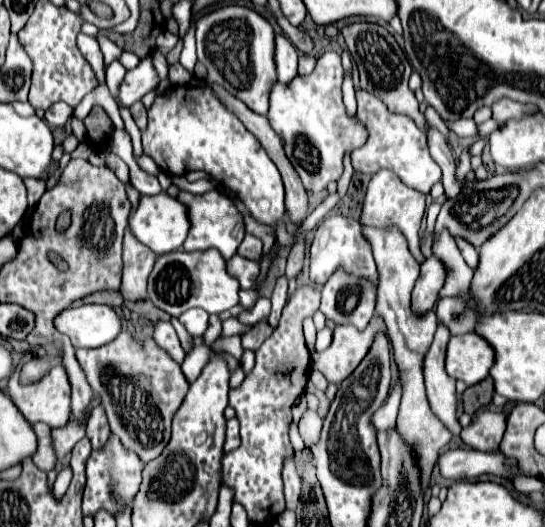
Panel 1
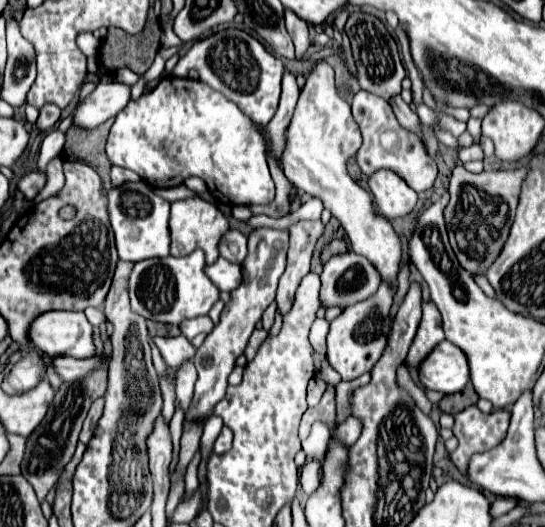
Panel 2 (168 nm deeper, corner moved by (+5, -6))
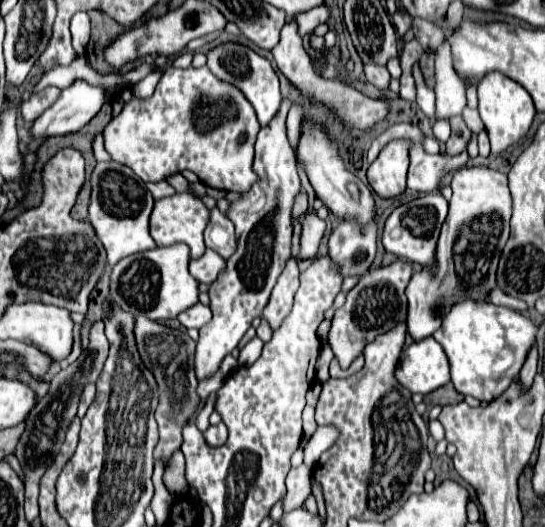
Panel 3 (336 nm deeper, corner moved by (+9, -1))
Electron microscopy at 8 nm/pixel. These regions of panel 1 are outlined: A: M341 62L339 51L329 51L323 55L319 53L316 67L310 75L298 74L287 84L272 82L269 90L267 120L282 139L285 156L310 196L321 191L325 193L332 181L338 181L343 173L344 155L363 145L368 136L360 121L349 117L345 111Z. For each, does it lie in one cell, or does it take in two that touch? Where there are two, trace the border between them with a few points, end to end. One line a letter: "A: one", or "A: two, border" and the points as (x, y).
A: one

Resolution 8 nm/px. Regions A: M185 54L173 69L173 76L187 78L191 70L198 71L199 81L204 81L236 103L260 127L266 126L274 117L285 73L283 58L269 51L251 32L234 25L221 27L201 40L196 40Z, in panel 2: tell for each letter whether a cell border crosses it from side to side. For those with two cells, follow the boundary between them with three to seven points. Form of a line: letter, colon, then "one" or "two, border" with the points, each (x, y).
A: one

